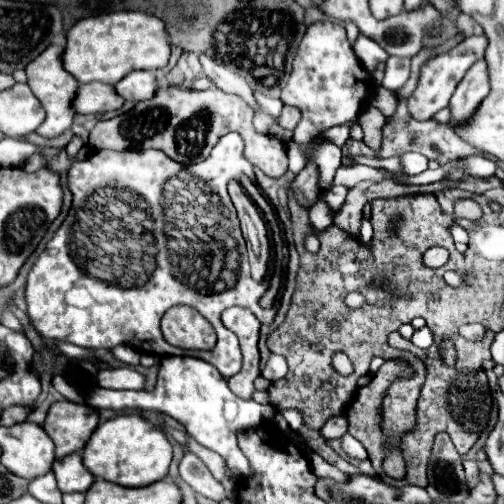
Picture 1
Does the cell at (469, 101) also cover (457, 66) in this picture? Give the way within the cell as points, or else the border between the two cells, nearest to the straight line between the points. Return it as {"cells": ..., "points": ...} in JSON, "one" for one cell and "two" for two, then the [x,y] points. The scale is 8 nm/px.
{"cells":"two","points":[[449,106],[449,101],[453,97],[455,89],[464,79],[468,70],[476,62],[484,58]]}

